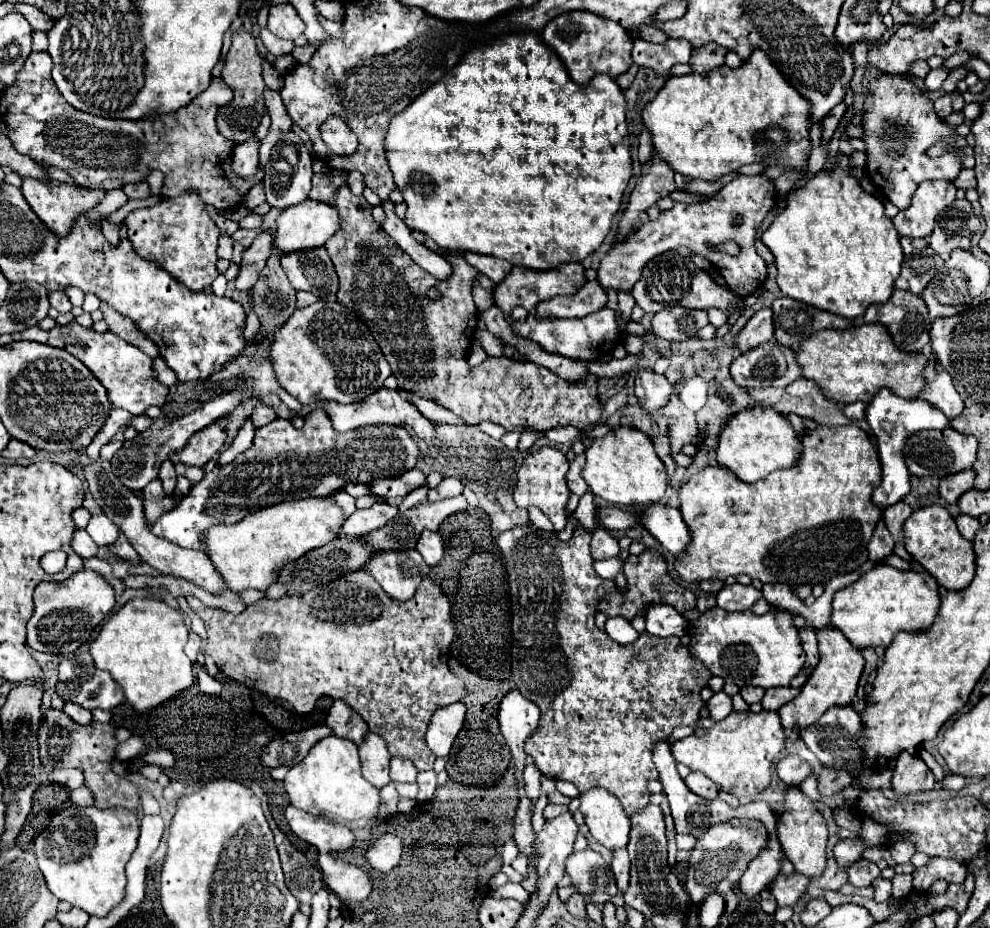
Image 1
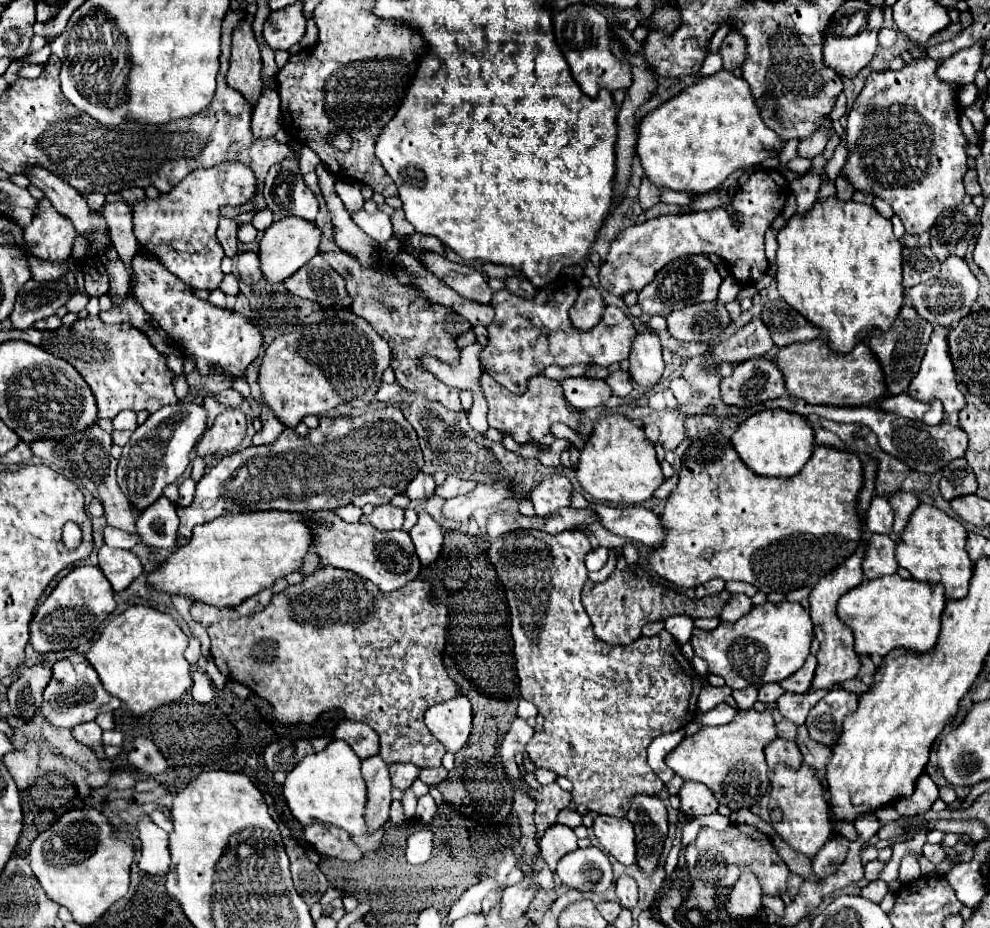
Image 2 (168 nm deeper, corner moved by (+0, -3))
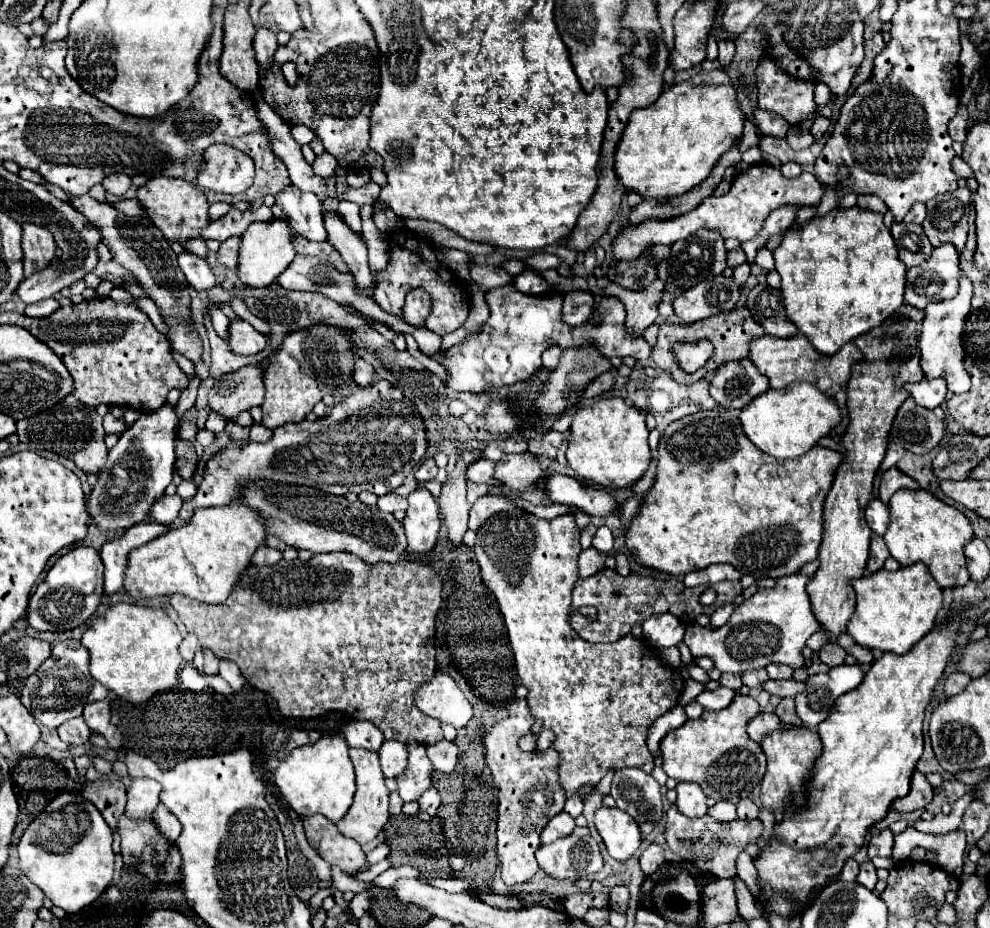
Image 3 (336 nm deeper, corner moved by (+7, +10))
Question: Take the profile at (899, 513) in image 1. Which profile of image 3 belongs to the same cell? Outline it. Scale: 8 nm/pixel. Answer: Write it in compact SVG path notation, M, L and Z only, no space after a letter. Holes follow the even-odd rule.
M889 468L887 472L883 472L881 478L881 486L879 486L879 500L883 504L889 504L889 498L901 490L901 488L909 488L909 490L917 490L919 484L915 480L911 480L909 476L905 476L903 472L899 472L897 468Z

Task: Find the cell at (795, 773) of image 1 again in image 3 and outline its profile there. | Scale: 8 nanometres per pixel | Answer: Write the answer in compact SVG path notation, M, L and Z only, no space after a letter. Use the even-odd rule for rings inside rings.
M761 712L761 714L757 714L757 716L749 722L747 732L749 732L749 736L751 736L755 742L761 742L767 734L777 732L777 730L783 730L783 728L785 728L785 726L783 726L783 722L777 718L777 714L765 714L765 712Z

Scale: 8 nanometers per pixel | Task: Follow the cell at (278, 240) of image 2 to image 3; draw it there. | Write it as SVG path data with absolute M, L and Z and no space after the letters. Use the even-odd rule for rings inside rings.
M273 218L269 222L255 222L241 236L237 276L247 286L253 286L253 288L267 286L293 262L295 256L297 256L297 252L293 246L293 234L291 234L289 222L285 218Z

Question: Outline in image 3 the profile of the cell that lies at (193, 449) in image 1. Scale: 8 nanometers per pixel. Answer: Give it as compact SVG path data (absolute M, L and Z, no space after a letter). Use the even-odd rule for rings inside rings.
M247 366L219 380L209 392L211 412L233 420L237 414L263 404L263 378L261 366Z

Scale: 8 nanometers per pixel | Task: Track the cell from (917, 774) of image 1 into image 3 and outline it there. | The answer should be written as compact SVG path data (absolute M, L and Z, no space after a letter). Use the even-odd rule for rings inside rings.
M915 772L911 778L911 790L907 796L893 800L891 808L897 812L913 812L917 808L925 808L933 800L933 788L927 782L925 774Z

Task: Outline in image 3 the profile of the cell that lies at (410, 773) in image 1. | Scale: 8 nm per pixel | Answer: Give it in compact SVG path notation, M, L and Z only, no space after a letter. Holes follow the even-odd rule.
M383 742L379 748L379 760L387 778L397 778L407 768L407 746L401 742Z

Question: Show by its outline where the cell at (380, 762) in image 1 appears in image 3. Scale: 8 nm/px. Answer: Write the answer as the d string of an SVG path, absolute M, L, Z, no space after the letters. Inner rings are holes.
M351 748L349 750L351 762L355 766L355 774L357 774L357 792L355 792L355 800L349 808L349 812L337 822L337 828L341 834L357 840L359 844L365 844L369 840L373 840L377 836L377 832L381 832L383 824L389 818L387 812L387 804L389 804L389 790L385 786L385 776L381 772L379 766L379 756L377 752L369 752L369 750L357 750Z

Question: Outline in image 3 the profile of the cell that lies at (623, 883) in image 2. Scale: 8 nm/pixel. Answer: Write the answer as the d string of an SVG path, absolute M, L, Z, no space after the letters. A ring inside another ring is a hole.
M623 884L615 886L615 888L609 892L609 898L611 898L611 902L609 902L609 908L611 908L611 910L625 912L625 908L627 908L627 904L629 904L629 890L627 890L627 886L623 886Z

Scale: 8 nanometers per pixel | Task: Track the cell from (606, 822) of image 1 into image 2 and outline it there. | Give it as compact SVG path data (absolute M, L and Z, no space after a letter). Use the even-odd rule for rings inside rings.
M598 815L594 819L594 833L600 845L616 857L622 865L636 863L636 845L634 845L634 827L628 819Z

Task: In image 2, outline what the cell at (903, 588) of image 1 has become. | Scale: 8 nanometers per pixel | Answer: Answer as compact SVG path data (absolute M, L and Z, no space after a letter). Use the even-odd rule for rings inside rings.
M894 573L890 577L864 581L862 585L848 591L838 601L838 617L854 631L854 649L858 655L884 657L894 649L926 653L936 645L944 605L946 597L940 583L902 579Z

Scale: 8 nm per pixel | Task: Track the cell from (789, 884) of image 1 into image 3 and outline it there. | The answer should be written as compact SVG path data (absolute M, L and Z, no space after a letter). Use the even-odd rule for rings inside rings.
M675 806L667 810L667 846L681 856L683 860L695 864L697 868L703 868L703 872L711 872L717 878L731 878L735 876L735 862L737 856L745 850L747 844L757 842L761 838L763 824L759 820L733 820L733 822L715 822L711 816L703 816L697 820L691 820L683 816Z

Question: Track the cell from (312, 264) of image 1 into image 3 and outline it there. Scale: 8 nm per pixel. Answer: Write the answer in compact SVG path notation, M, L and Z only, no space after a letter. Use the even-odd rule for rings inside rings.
M297 256L295 262L277 278L277 282L287 290L319 292L341 304L359 302L355 292L355 278L349 272L335 270L329 262L315 256Z

